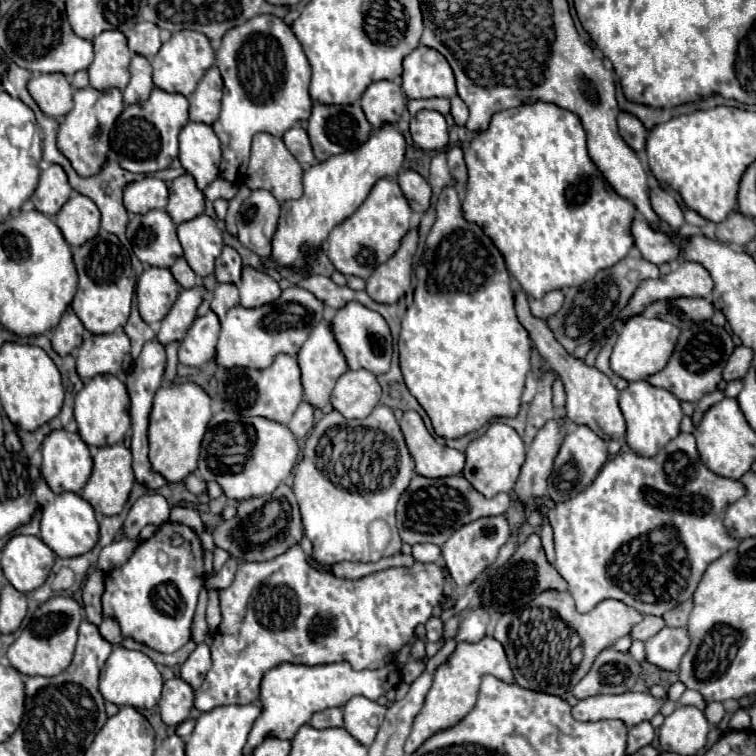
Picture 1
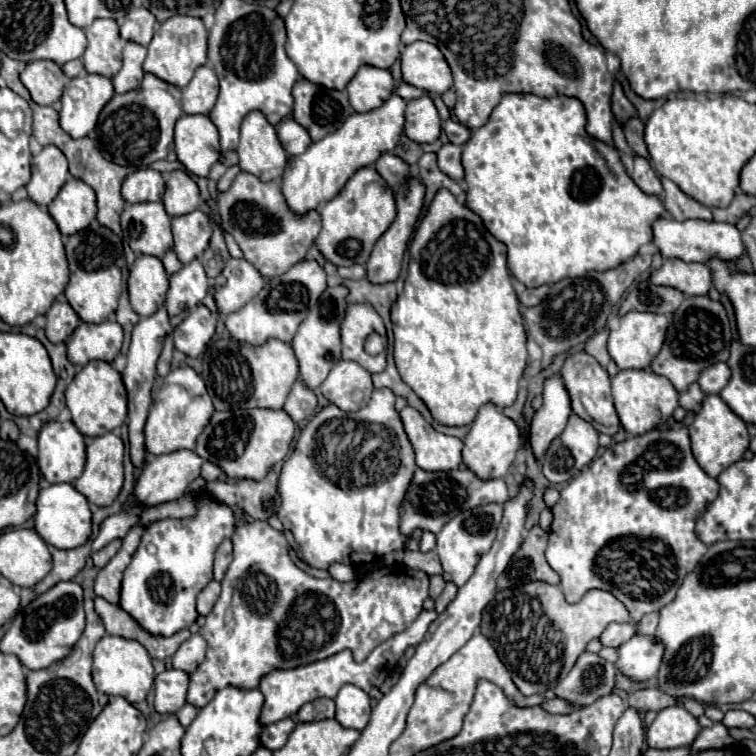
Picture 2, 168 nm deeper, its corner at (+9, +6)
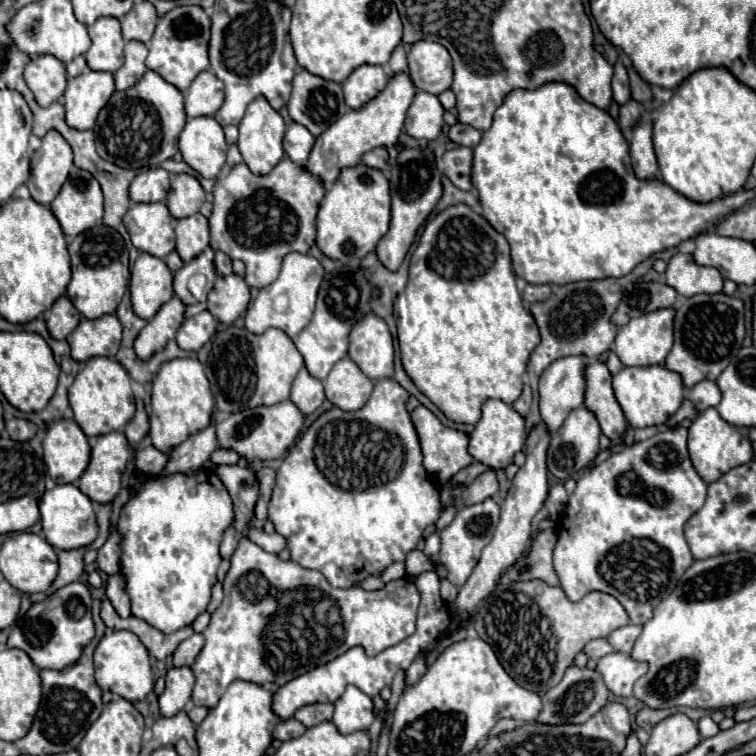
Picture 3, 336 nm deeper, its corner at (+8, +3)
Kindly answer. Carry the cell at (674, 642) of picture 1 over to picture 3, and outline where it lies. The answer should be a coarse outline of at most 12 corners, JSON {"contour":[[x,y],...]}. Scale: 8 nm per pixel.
{"contour":[[611,652],[597,662],[607,688],[631,696],[649,664],[629,652]]}

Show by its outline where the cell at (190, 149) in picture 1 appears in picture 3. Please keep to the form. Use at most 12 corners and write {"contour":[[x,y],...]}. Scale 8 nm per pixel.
{"contour":[[213,116],[187,118],[183,160],[203,178],[225,166],[227,142]]}

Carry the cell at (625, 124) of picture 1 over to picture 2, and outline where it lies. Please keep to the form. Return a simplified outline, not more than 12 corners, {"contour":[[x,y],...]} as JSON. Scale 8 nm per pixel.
{"contour":[[614,83],[612,113],[622,123],[636,113],[622,85]]}

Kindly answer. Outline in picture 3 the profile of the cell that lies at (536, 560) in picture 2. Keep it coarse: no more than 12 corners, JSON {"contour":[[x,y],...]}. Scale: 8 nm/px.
{"contour":[[555,530],[537,532],[507,572],[511,582],[539,578],[559,584],[551,552]]}

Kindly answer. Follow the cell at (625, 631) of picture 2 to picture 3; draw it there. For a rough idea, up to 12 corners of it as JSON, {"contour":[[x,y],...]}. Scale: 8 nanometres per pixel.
{"contour":[[597,638],[585,646],[589,658],[607,656],[613,646],[607,638]]}

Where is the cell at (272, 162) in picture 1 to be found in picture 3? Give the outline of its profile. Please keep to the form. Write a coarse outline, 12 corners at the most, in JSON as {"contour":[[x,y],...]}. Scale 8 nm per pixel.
{"contour":[[255,98],[239,124],[243,162],[259,176],[285,156],[285,124]]}

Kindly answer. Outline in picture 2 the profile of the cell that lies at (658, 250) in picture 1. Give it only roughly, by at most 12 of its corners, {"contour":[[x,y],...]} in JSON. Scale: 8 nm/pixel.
{"contour":[[654,223],[664,257],[708,263],[744,253],[736,225]]}

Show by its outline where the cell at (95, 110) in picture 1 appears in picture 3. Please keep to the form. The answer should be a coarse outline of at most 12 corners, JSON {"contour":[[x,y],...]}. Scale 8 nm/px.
{"contour":[[83,72],[65,88],[67,124],[91,130],[115,92],[111,72]]}

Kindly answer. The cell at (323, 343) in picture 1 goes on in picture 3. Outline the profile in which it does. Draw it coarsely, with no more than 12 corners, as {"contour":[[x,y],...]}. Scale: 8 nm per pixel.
{"contour":[[361,268],[325,274],[295,346],[325,380],[377,294]]}

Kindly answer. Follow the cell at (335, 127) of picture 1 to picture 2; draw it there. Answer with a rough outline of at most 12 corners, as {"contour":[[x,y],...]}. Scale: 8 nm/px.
{"contour":[[306,79],[292,89],[294,119],[312,141],[354,113],[346,91]]}

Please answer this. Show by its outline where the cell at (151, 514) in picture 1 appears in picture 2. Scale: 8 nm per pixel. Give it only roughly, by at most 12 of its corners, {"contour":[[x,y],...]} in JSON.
{"contour":[[190,449],[152,457],[134,495],[156,505],[180,499],[200,477]]}

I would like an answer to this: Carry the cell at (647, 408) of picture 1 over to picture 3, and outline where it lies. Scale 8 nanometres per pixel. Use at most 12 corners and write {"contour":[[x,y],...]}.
{"contour":[[661,364],[623,368],[613,390],[631,428],[667,422],[685,396]]}

